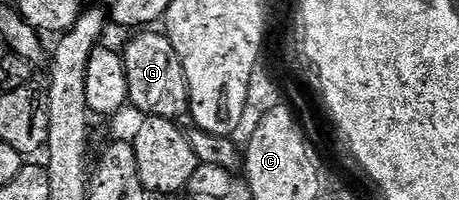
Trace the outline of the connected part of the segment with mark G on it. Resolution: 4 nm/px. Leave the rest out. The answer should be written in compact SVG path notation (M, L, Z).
M154 29L147 30L145 33L138 33L134 40L127 45L126 51L121 52L124 61L124 69L128 77L128 93L130 94L129 102L134 103L138 111L143 111L143 116L164 117L165 119L181 120L181 115L185 116L190 110L190 90L188 81L184 77L184 65L181 57L172 49L172 41L167 39L165 34L154 32Z

